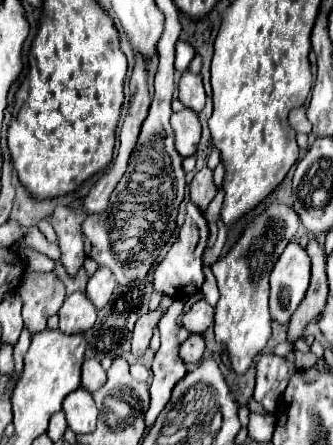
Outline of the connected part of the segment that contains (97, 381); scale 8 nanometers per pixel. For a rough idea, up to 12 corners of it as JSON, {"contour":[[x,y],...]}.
{"contour":[[98,359],[82,365],[82,387],[90,393],[106,383],[106,371]]}

